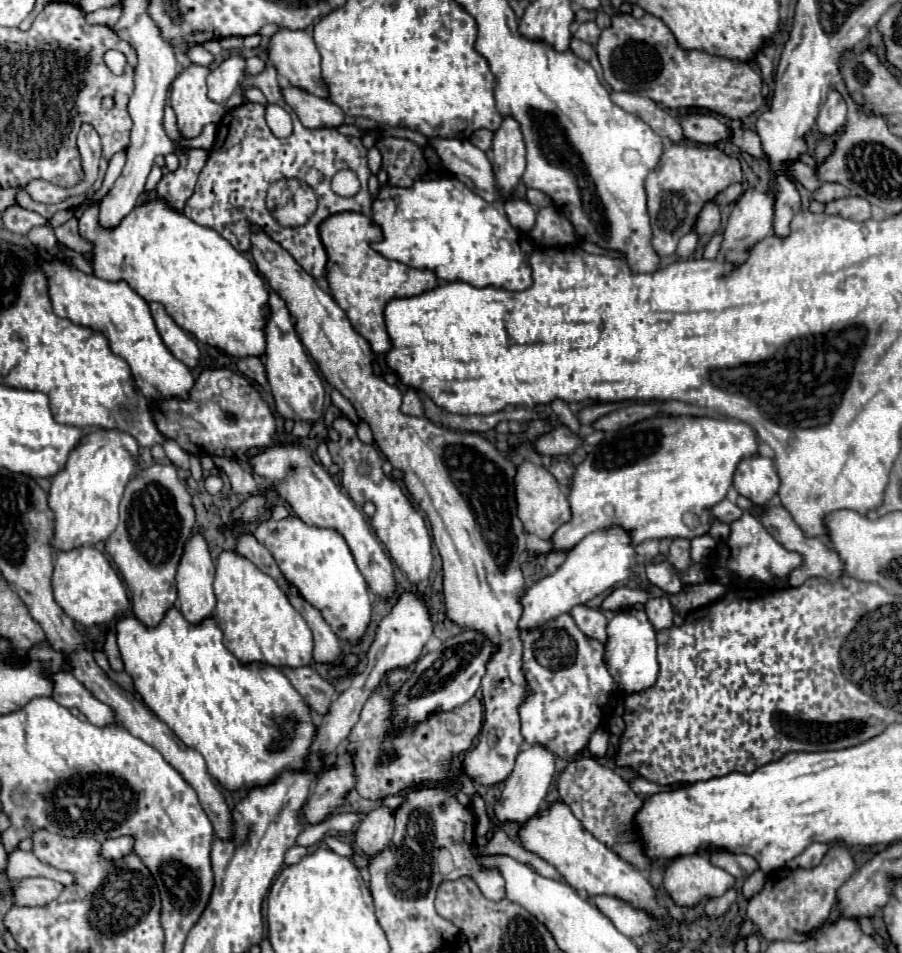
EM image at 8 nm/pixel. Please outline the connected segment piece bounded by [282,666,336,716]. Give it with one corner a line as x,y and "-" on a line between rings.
282,668
292,686
300,692
300,696
316,710
320,716
328,714
332,706
332,696
336,694
336,686
324,680
314,668

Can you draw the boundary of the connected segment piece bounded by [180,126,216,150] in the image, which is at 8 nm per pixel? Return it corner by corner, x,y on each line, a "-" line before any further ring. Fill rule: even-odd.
206,126
204,128
204,134
200,134
200,138
194,138
194,140
180,140
184,146
200,146
200,148
206,148
210,150
212,144
214,144
214,126

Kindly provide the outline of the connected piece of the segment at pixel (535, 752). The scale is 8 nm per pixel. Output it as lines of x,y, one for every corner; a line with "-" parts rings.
530,746
530,748
522,750
520,756
516,758
514,772
504,782
502,796
494,806
494,824
504,826
508,822
514,822
514,824
528,822
540,810
544,796
550,788
552,776
554,776
554,754
552,752
544,750
542,746

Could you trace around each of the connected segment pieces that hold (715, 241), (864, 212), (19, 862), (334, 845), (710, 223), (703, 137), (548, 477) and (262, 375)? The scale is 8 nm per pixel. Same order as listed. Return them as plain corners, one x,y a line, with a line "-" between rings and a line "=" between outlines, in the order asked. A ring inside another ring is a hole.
714,234
714,236
712,236
712,240
708,242
706,250
704,250
704,258
714,260
714,258
718,256
718,252
720,252
720,244
722,244
722,236
720,236
720,234
=
850,196
850,198
840,198
836,202
830,202
826,206
826,214
838,214
848,220
868,220
872,216
872,206
866,198
860,196
=
12,850
8,854
6,876
10,880
20,880
20,878
28,878
28,876
44,876
44,878
58,880
60,884
72,884
74,882
72,874
52,870
52,866
44,866
32,852
24,852
24,850
=
328,836
328,838
324,838
324,842
336,852
336,854
340,854
340,856
346,856
348,860
352,860
354,862
354,850
352,850
352,846
350,844
346,844
346,842
342,842
342,840
338,840
338,838
334,838
334,836
=
708,202
702,208
702,212
698,214
698,220
694,224
694,232
698,236
704,236
704,234
712,236
718,230
720,230
720,212
718,212
718,206
714,202
=
688,114
680,118
680,124
684,134
688,134
690,140
700,144
716,146
718,142
732,138
732,130
710,114
=
522,462
518,466
516,502
518,502
518,516
524,524
524,530
538,538
544,538
544,540
550,540
554,536
554,532
572,518
570,502
568,502
564,490
560,488
558,480
546,468
534,466
532,462
=
240,358
238,360
238,370
250,378
252,382
256,382
258,386
266,386
268,380
266,380
266,370
264,370
264,362
260,358

